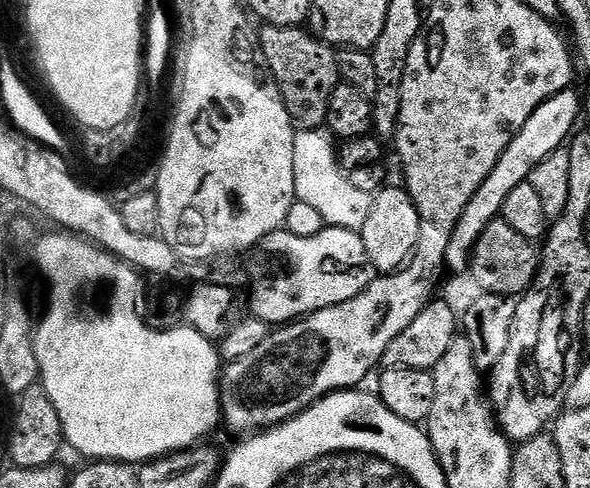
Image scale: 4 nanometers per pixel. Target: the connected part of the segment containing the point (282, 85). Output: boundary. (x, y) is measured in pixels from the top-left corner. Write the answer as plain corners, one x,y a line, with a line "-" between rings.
267,25
259,28
260,52
264,54
264,63
272,80
278,85
282,101
286,105
286,113
290,113
290,121
297,132
319,131
327,124
328,110
331,97
337,86
342,83
338,73
337,48
331,47
312,34
311,30
299,27
270,27

